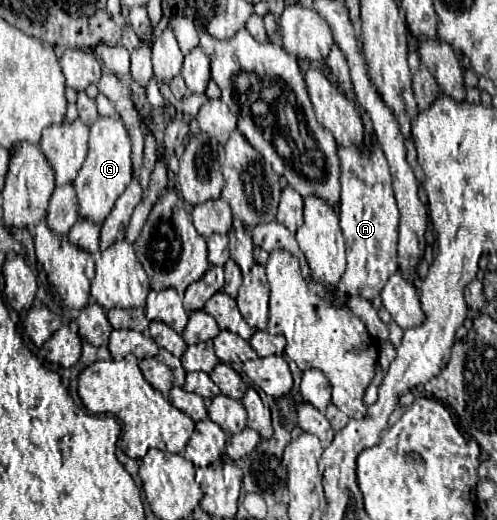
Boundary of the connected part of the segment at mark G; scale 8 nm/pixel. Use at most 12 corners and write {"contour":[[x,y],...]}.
{"contour":[[118,116],[90,128],[74,178],[78,214],[102,224],[132,180]]}

